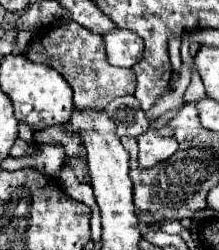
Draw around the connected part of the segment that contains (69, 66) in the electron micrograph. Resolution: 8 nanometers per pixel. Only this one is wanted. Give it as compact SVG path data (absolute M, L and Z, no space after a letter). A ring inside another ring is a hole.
M68 22L62 28L38 30L38 34L34 36L34 40L28 46L26 56L32 62L52 66L56 72L60 72L74 90L74 106L78 106L82 110L88 110L88 108L104 110L106 104L110 104L110 100L132 94L136 90L134 72L108 64L102 36L88 32L86 28L82 28L76 22ZM132 82L134 82L134 86L132 86Z

